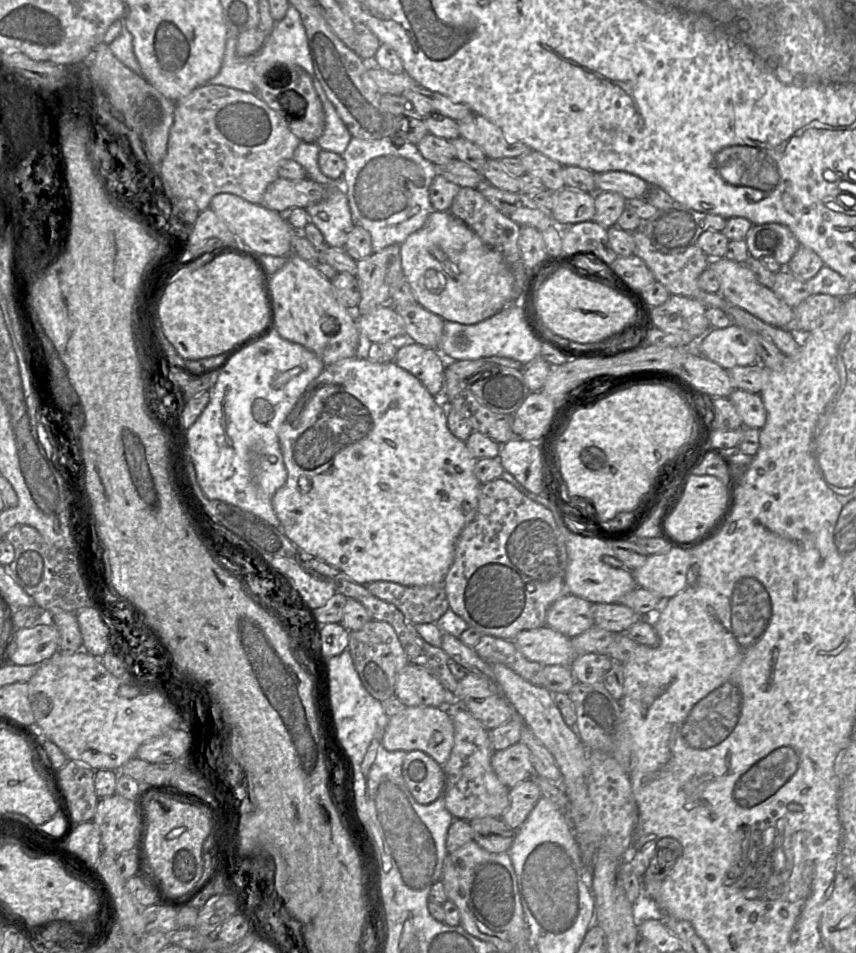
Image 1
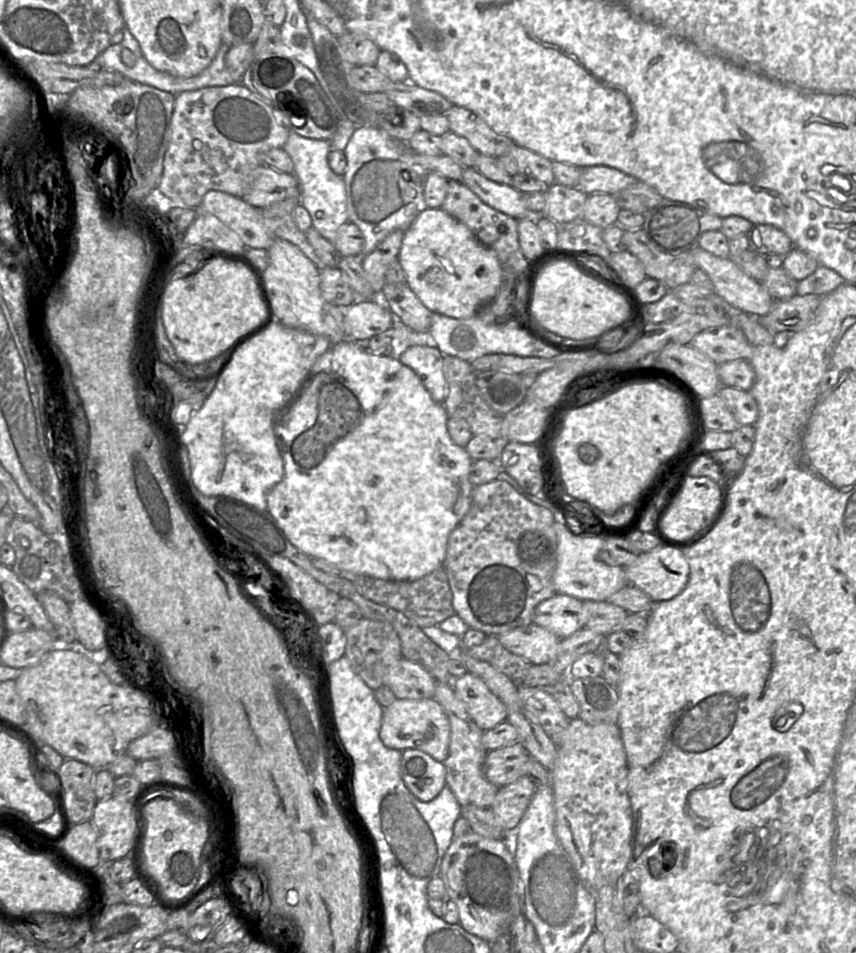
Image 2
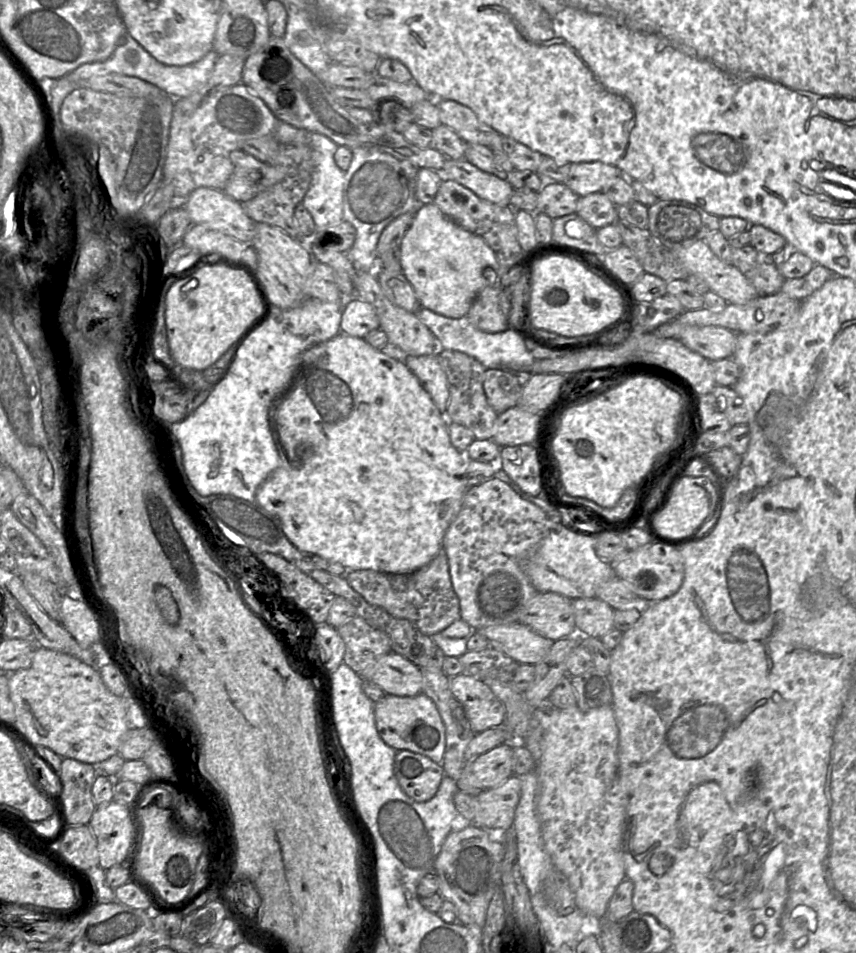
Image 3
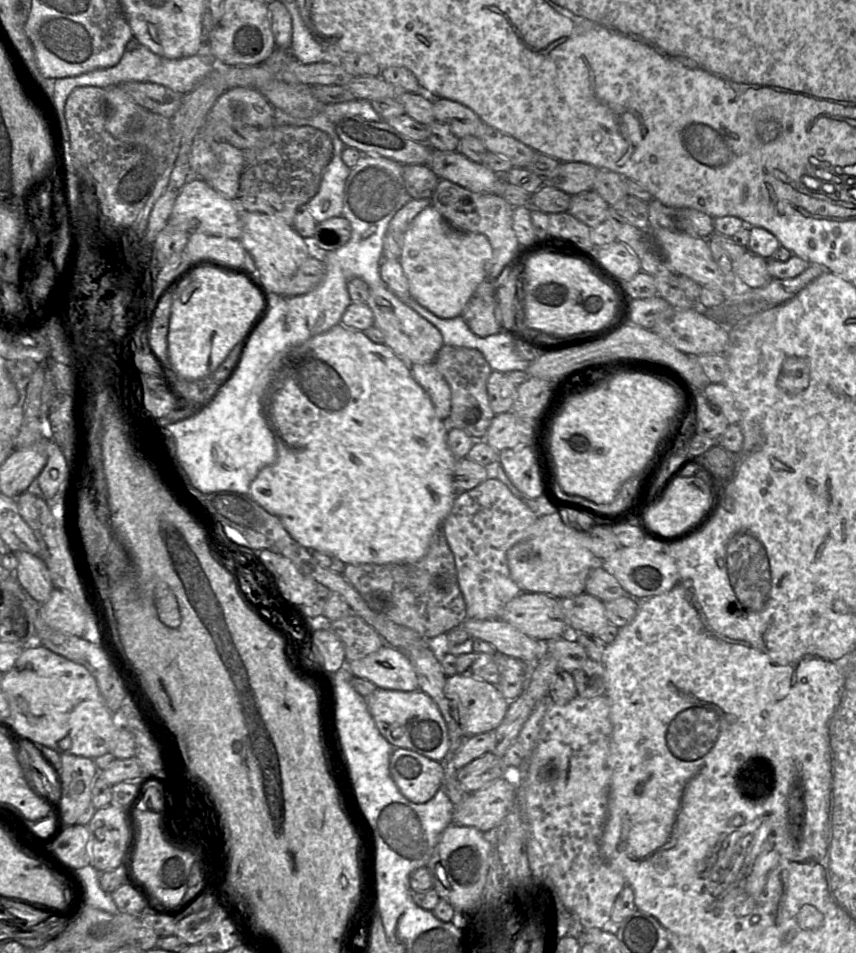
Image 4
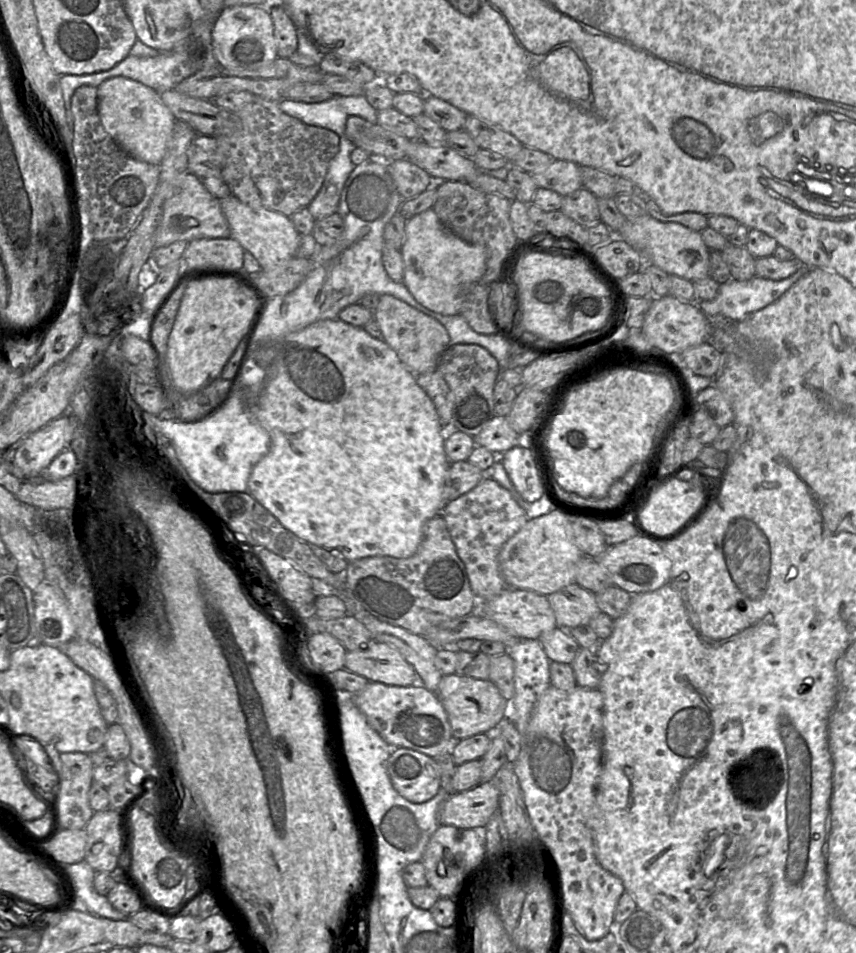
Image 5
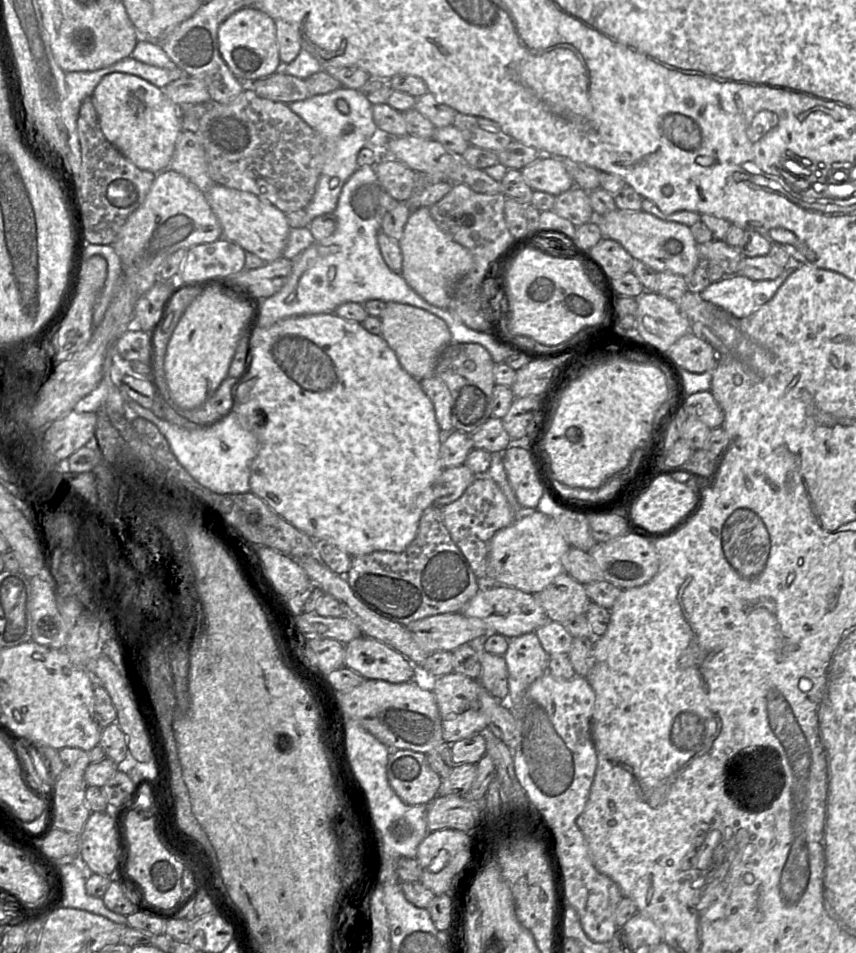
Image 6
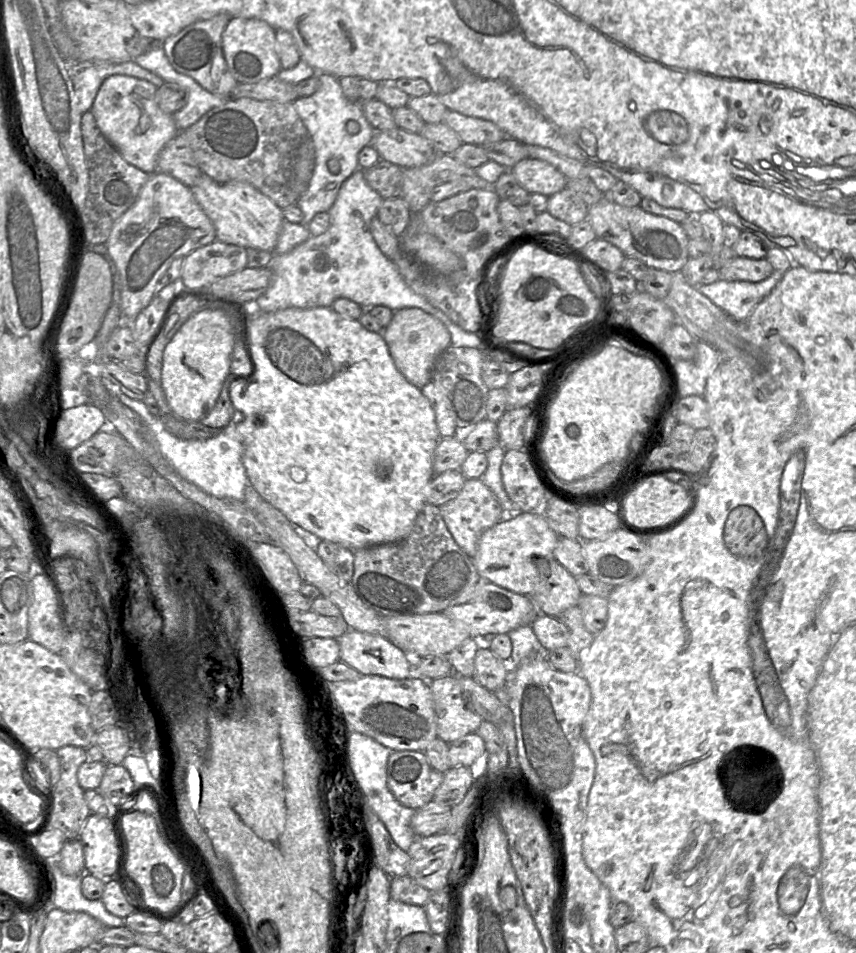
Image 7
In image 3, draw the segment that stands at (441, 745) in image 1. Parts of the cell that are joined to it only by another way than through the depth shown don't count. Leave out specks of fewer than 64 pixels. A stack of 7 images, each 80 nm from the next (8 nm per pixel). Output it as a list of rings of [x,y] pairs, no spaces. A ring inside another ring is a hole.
[[[421,693],[413,697],[386,694],[374,703],[376,730],[379,737],[396,751],[409,750],[442,764],[446,747],[445,725],[434,702]]]

